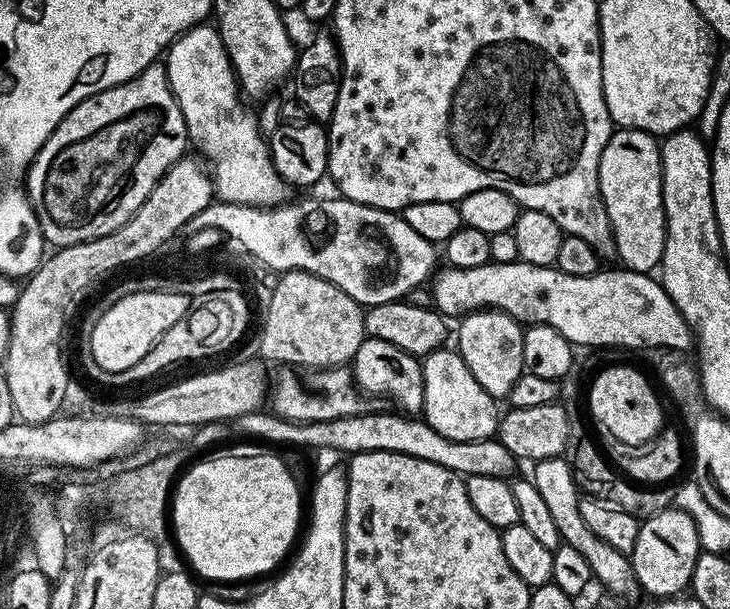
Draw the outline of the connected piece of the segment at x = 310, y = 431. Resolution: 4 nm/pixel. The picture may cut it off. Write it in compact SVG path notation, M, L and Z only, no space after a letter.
M257 410L250 414L242 414L236 417L234 428L237 433L244 436L257 436L260 440L269 440L272 444L292 444L288 446L299 446L304 448L329 448L332 452L348 452L355 454L358 452L393 452L394 454L410 454L414 458L426 458L426 462L438 462L438 466L446 466L446 470L454 470L458 475L465 478L486 474L486 478L508 478L513 475L512 471L518 467L515 456L502 446L499 439L475 440L474 442L458 442L457 440L447 440L438 430L434 430L428 425L428 421L423 418L411 418L409 415L401 414L399 411L375 412L369 410L361 412L359 416L343 416L334 418L326 422L294 422L277 416L270 410Z

